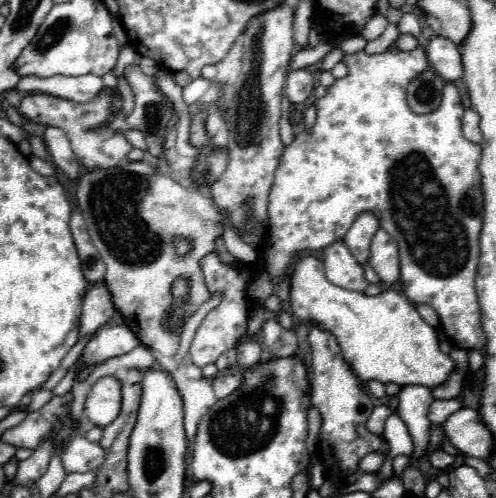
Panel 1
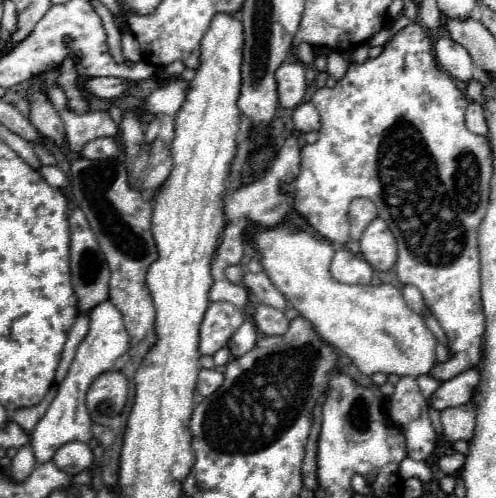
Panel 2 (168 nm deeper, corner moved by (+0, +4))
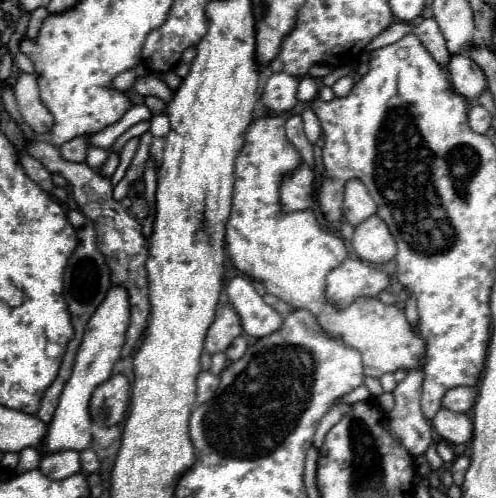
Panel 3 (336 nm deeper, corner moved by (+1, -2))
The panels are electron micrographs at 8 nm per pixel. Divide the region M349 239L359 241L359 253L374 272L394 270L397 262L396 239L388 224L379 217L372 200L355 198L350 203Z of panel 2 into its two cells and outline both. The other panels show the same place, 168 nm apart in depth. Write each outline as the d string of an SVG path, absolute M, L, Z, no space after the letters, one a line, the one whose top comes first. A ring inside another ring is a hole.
M355 198L349 207L349 239L359 241L372 219L379 217L377 208L368 198Z
M381 217L372 219L359 240L360 254L374 272L394 270L397 262L397 243L388 224Z

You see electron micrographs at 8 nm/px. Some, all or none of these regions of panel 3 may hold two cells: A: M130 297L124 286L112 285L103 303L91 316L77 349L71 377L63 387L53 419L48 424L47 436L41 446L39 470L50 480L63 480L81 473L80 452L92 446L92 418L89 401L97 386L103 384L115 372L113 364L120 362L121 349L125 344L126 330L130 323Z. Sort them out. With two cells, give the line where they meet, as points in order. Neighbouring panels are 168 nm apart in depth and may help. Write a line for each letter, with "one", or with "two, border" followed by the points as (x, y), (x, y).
A: two, border (79, 453), (75, 450), (57, 450), (42, 454)

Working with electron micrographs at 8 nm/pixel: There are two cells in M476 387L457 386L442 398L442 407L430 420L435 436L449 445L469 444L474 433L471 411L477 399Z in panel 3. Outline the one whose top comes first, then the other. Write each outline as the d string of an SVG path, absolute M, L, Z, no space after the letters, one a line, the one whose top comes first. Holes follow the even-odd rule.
M457 386L457 388L451 388L442 398L442 408L447 408L452 412L471 414L477 395L476 387Z
M440 408L434 418L430 420L435 436L449 445L469 444L474 433L471 414L457 413Z

